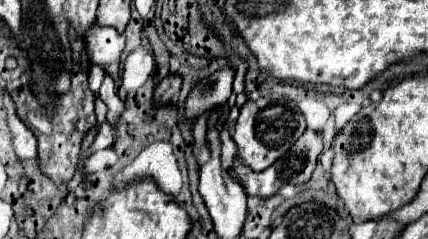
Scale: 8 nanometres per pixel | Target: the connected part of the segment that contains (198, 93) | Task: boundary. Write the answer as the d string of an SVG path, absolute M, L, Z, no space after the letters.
M228 63L220 71L216 71L214 75L196 83L192 93L188 95L188 101L186 101L186 117L196 119L204 111L228 101L228 97L232 93L234 73L236 73L234 65Z

